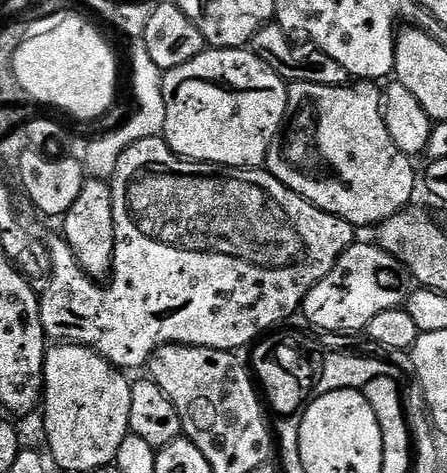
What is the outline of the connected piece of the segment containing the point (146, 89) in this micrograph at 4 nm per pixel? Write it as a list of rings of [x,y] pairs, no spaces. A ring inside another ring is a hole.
[[[143,43],[133,49],[133,97],[137,100],[137,110],[122,123],[118,129],[97,137],[85,149],[83,164],[86,174],[94,181],[109,181],[113,176],[115,167],[119,167],[119,155],[131,147],[131,143],[139,143],[139,139],[156,137],[164,130],[167,119],[167,103],[165,93],[161,90],[163,70],[155,67],[151,55],[147,55],[147,47]]]

